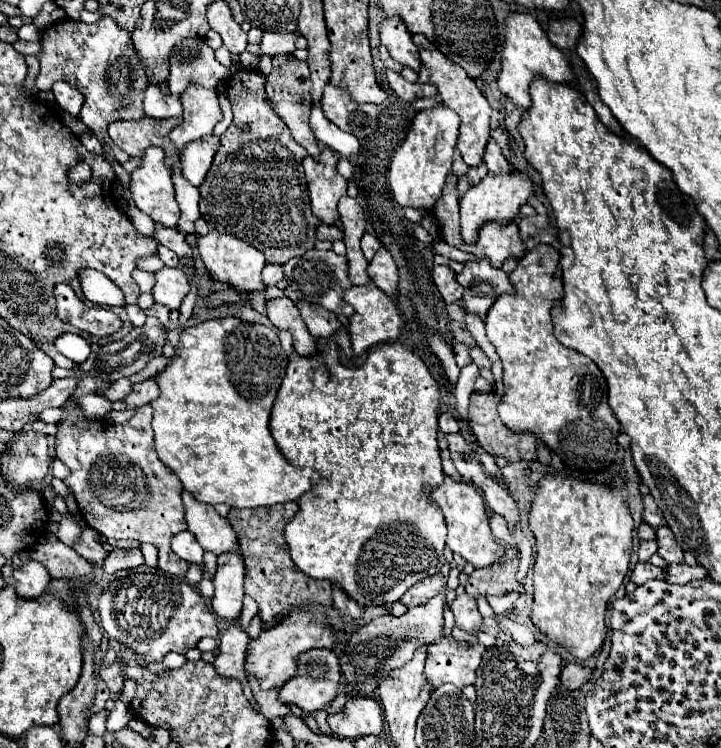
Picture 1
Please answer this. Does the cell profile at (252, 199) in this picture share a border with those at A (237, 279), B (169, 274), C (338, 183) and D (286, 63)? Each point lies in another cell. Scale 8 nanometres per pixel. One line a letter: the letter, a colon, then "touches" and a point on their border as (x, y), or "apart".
A: touches (243, 241)
B: apart
C: touches (307, 189)
D: touches (282, 119)

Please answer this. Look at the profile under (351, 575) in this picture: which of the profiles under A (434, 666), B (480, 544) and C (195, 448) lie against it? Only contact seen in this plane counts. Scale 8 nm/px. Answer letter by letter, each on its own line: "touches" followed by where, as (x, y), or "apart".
A: apart
B: touches (438, 509)
C: touches (275, 441)

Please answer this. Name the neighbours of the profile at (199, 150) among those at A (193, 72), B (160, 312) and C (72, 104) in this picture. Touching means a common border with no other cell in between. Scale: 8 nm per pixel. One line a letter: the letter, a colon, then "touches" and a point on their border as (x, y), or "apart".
A: apart
B: apart
C: apart

